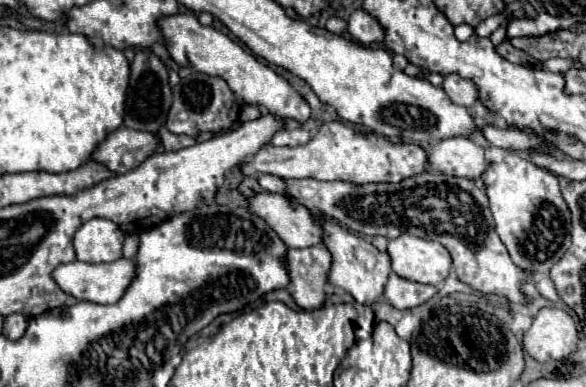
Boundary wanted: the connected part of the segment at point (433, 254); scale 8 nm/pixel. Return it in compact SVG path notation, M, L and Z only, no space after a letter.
M401 234L389 240L391 268L405 280L439 286L453 268L453 258L439 242L429 242L411 234Z

